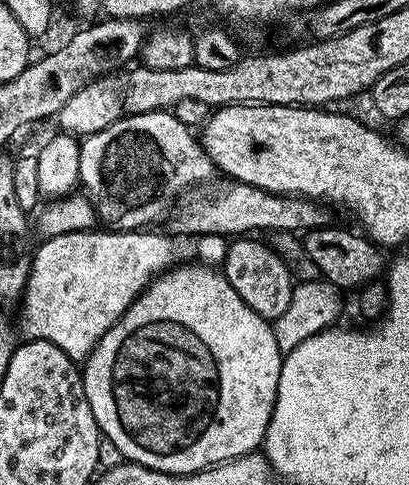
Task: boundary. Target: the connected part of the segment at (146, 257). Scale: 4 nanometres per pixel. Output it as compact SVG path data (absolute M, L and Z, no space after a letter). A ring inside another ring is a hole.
M93 228L90 230L79 230L78 232L66 232L62 236L54 236L53 238L44 238L40 247L35 247L32 255L32 270L28 274L28 283L24 289L24 296L20 310L20 330L24 333L25 339L41 338L47 342L53 342L58 348L62 348L62 352L66 352L66 356L70 356L72 361L80 364L88 357L88 354L96 347L98 340L102 340L102 336L106 336L106 332L114 325L118 319L124 315L126 308L130 308L130 304L137 298L147 286L149 286L153 278L165 274L177 266L185 264L200 263L213 268L219 267L223 263L226 252L228 251L228 242L225 235L222 234L177 234L175 232L168 234L152 234L156 232L145 232L144 230L113 230L111 228Z

